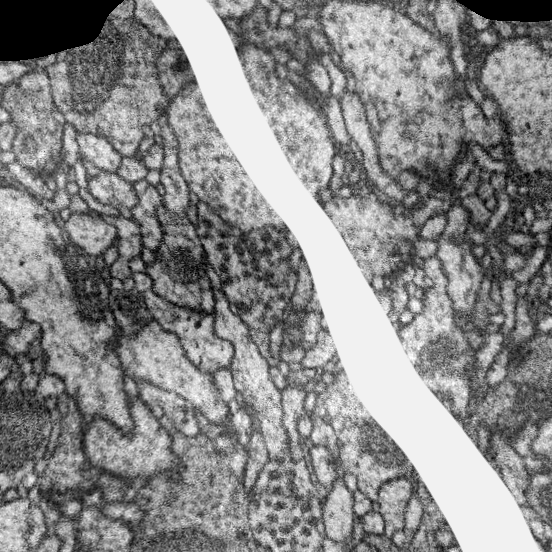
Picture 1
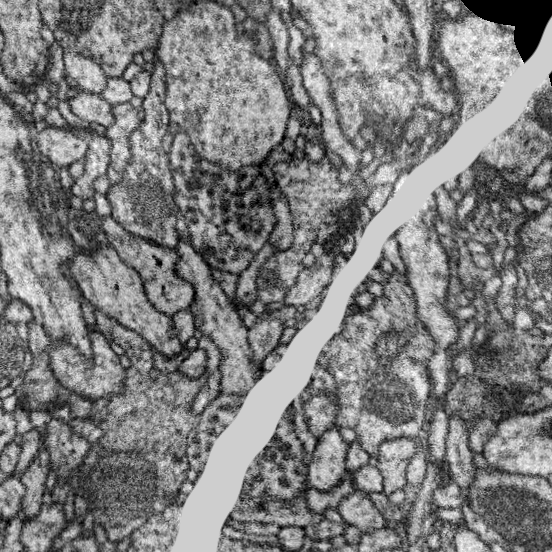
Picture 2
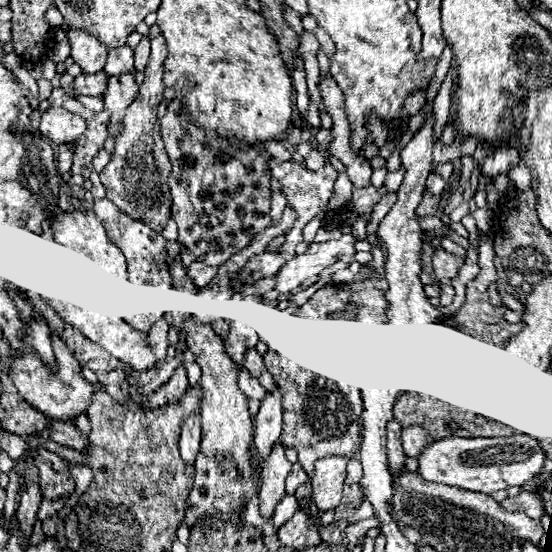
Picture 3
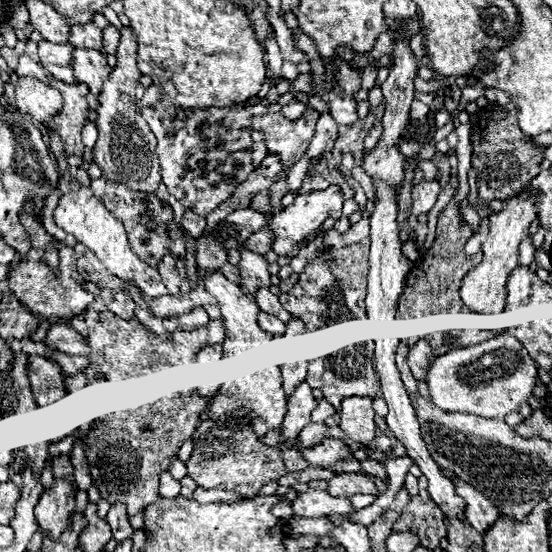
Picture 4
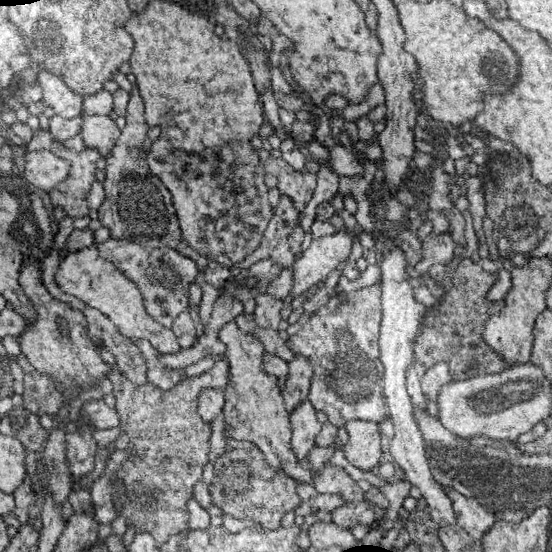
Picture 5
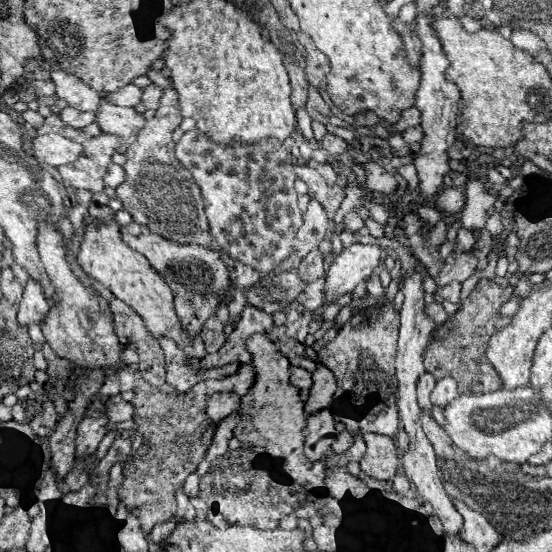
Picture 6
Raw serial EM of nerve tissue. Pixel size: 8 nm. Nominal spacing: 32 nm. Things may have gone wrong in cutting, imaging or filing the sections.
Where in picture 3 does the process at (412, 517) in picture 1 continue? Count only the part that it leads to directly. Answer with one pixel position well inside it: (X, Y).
(355, 471)

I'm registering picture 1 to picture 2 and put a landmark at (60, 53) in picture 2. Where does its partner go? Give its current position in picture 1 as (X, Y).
(74, 135)

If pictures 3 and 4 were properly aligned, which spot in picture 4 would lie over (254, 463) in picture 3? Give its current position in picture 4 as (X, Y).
(277, 399)

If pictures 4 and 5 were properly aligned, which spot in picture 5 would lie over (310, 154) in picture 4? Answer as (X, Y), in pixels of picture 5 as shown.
(316, 201)

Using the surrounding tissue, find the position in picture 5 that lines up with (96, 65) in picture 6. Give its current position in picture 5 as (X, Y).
(76, 66)

